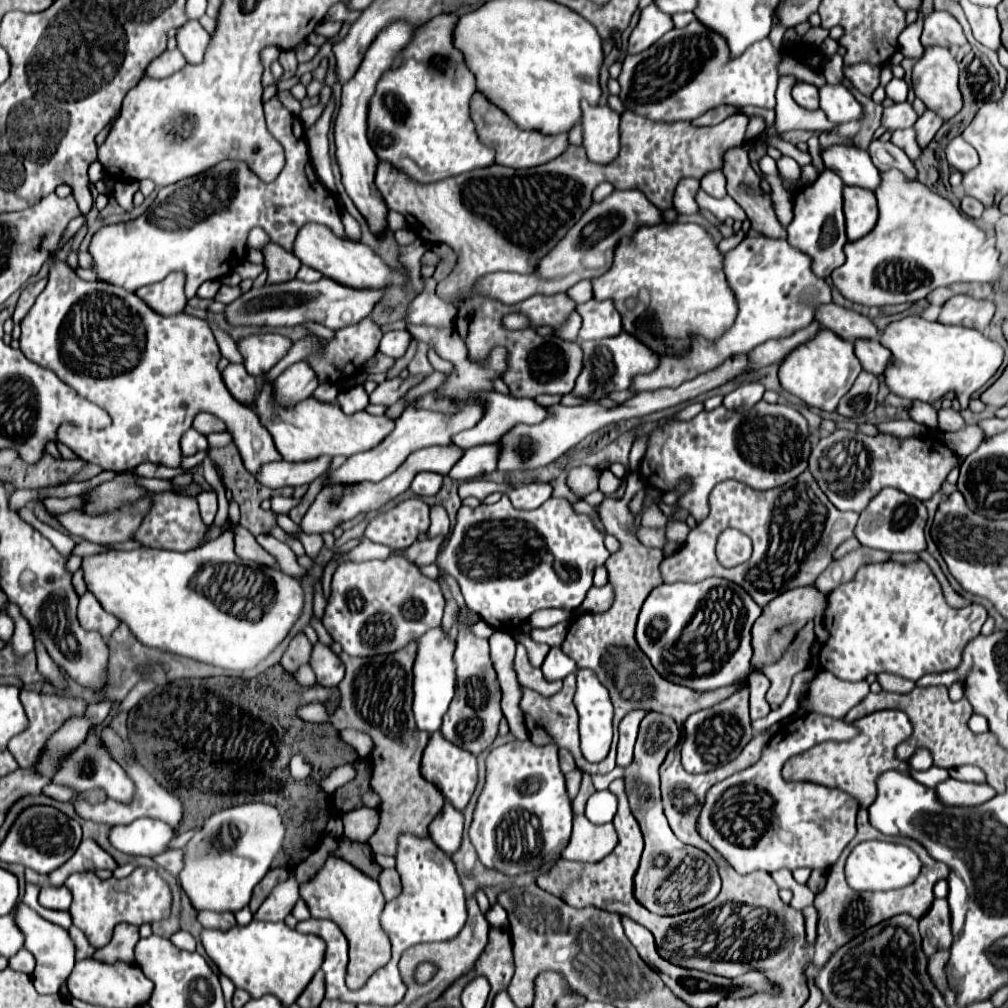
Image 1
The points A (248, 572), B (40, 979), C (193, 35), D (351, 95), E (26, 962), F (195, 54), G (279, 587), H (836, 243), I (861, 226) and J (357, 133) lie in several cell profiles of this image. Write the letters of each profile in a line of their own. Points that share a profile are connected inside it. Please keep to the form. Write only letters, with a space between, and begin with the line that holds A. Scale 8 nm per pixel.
A G
B
C F
D J
E
H
I

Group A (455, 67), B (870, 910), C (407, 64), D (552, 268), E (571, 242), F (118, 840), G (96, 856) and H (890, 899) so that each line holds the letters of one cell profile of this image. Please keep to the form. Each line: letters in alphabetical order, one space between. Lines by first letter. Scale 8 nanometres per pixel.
A C
B H
D E
F
G

